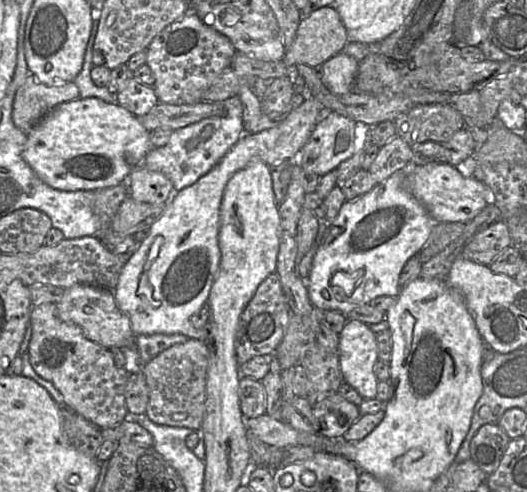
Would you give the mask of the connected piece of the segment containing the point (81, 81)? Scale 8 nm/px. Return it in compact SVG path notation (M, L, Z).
M93 21L91 36L87 43L84 62L80 73L73 80L79 90L80 98L95 97L107 103L116 103L116 94L108 91L107 87L96 86L90 76L91 70L94 67L92 62L92 50L94 39L98 30L98 21Z

